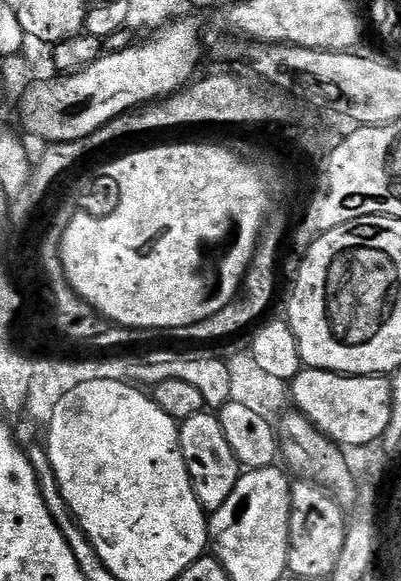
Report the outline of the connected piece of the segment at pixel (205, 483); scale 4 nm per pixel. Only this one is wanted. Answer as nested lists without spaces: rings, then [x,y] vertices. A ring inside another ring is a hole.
[[[203,412],[192,416],[181,423],[178,439],[184,456],[184,464],[188,464],[188,476],[192,480],[192,488],[196,492],[196,500],[200,500],[202,509],[213,512],[232,496],[232,488],[236,488],[240,467],[236,456],[224,437],[224,428],[220,428],[217,413]]]

